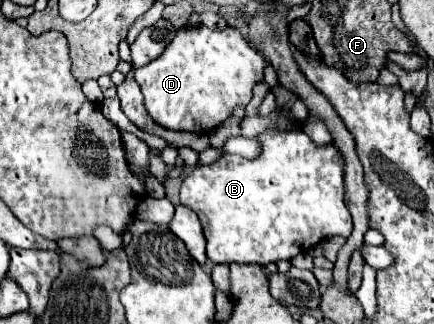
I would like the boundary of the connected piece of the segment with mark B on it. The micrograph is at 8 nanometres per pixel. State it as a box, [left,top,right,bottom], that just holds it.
[181,130,351,264]

